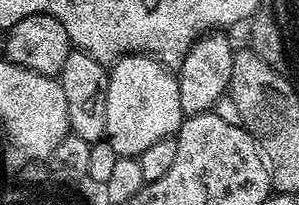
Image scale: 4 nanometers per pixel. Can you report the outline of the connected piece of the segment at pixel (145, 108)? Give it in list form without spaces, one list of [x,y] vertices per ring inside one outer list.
[[[127,54],[112,63],[109,70],[109,87],[107,88],[107,128],[105,138],[122,158],[138,158],[146,148],[151,148],[164,138],[172,138],[181,127],[183,115],[179,104],[179,84],[177,75],[170,67],[147,54]]]

